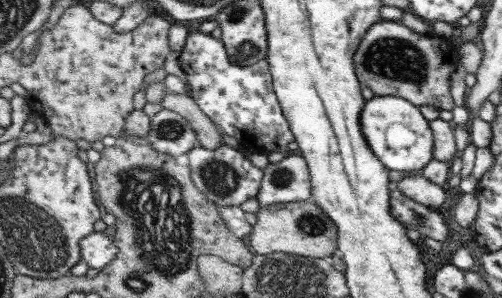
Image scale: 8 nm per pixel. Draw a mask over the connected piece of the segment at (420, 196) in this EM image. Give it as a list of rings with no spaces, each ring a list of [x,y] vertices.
[[[419,174],[401,178],[401,180],[393,183],[393,187],[399,189],[403,195],[412,199],[415,203],[421,203],[421,205],[430,209],[445,203],[442,186],[429,182]]]

